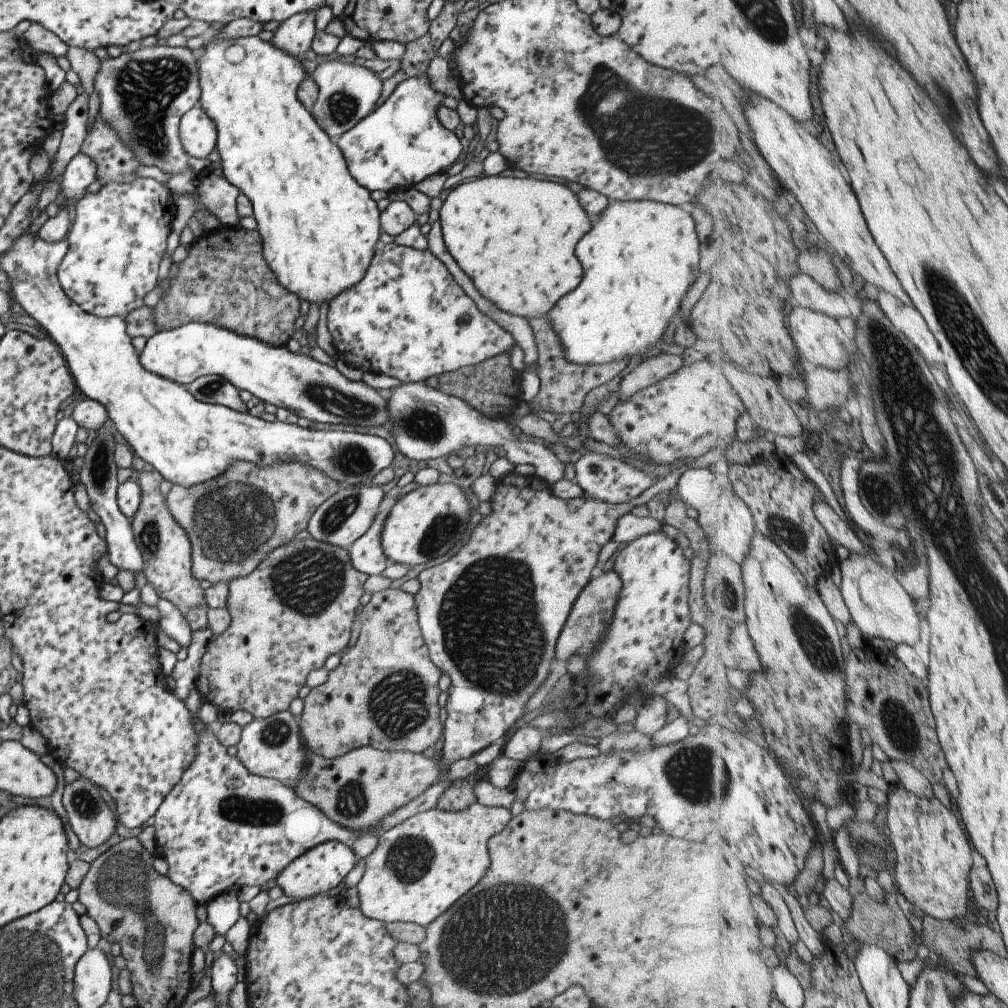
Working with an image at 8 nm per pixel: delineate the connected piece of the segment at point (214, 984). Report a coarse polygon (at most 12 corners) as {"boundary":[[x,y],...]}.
{"boundary":[[219,951],[210,967],[216,1006],[236,983],[235,956]]}

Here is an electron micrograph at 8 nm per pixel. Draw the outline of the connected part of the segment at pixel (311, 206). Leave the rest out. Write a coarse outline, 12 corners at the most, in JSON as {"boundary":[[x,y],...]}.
{"boundary":[[213,36],[198,102],[279,286],[363,278],[379,212],[297,100],[300,59]]}

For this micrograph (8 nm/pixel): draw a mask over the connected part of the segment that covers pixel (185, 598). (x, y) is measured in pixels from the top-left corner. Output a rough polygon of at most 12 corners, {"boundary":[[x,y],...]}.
{"boundary":[[157,471],[135,472],[130,520],[144,579],[191,632],[207,627],[190,542]]}

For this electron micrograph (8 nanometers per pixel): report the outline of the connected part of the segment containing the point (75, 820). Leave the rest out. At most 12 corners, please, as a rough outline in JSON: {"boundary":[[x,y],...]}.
{"boundary":[[79,776],[61,804],[81,846],[97,848],[117,826],[97,786]]}

